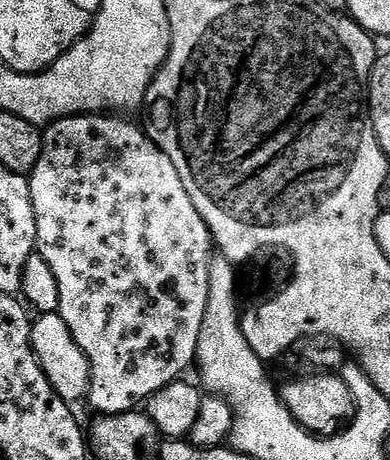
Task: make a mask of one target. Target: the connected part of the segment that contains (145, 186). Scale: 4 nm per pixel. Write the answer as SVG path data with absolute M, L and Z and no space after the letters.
M80 114L63 116L52 120L43 132L43 149L41 158L37 158L37 166L29 173L31 201L35 215L35 246L37 254L45 260L57 284L59 295L59 316L75 345L87 357L87 365L91 368L91 384L87 387L86 403L91 403L96 413L105 416L116 416L122 412L138 409L148 397L157 390L180 379L187 367L195 364L195 351L201 332L201 322L205 318L205 306L209 298L211 285L211 262L213 259L213 237L207 223L197 214L197 206L189 198L185 186L181 182L181 174L177 174L177 166L151 141L142 127L139 128L131 120L123 120L119 114Z

